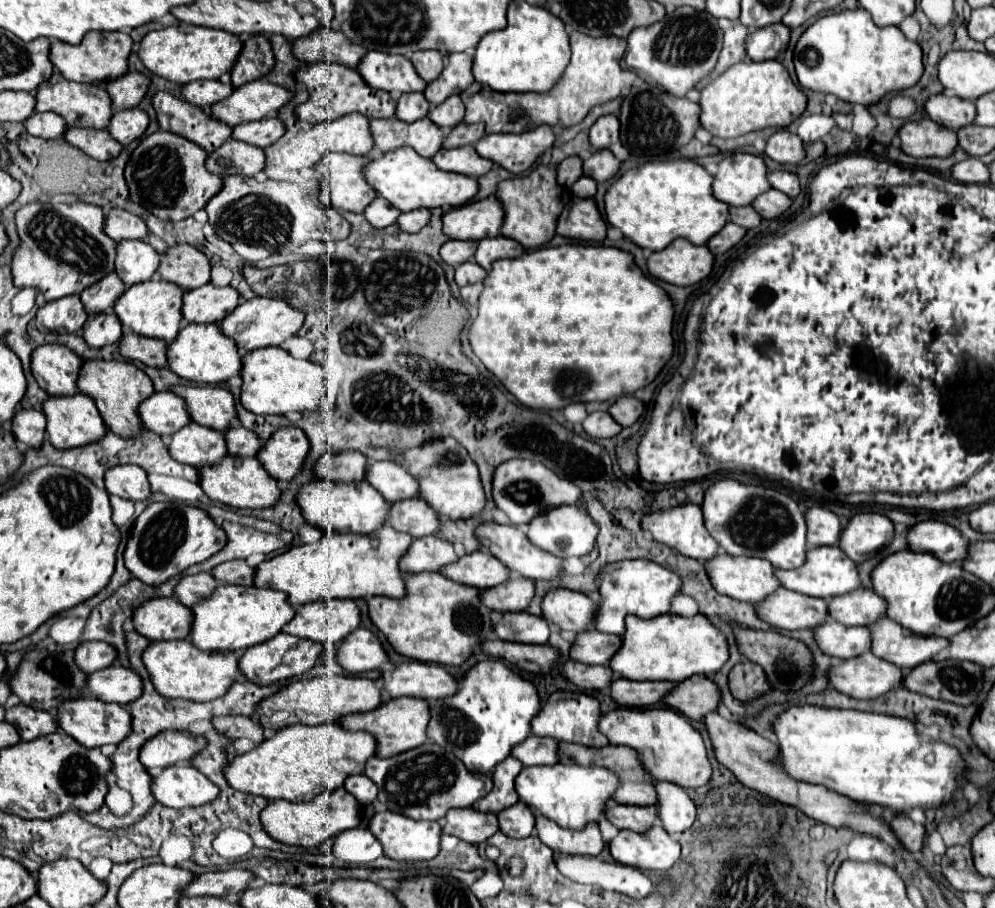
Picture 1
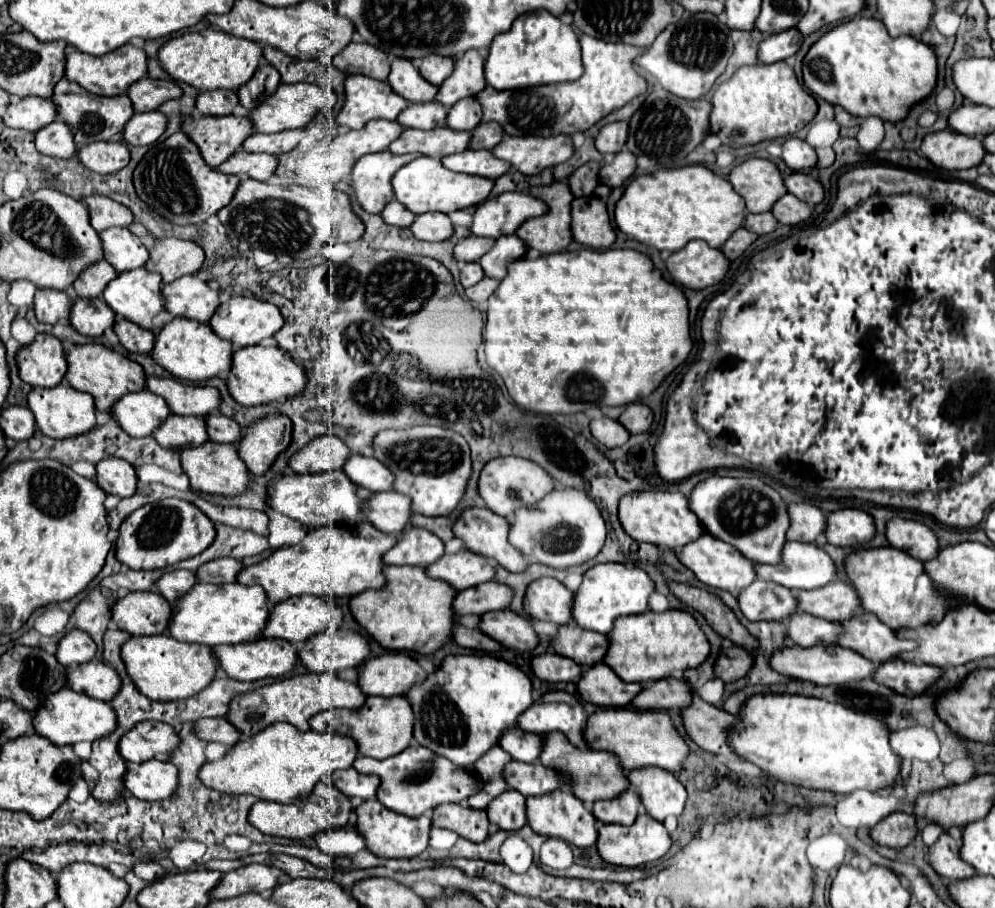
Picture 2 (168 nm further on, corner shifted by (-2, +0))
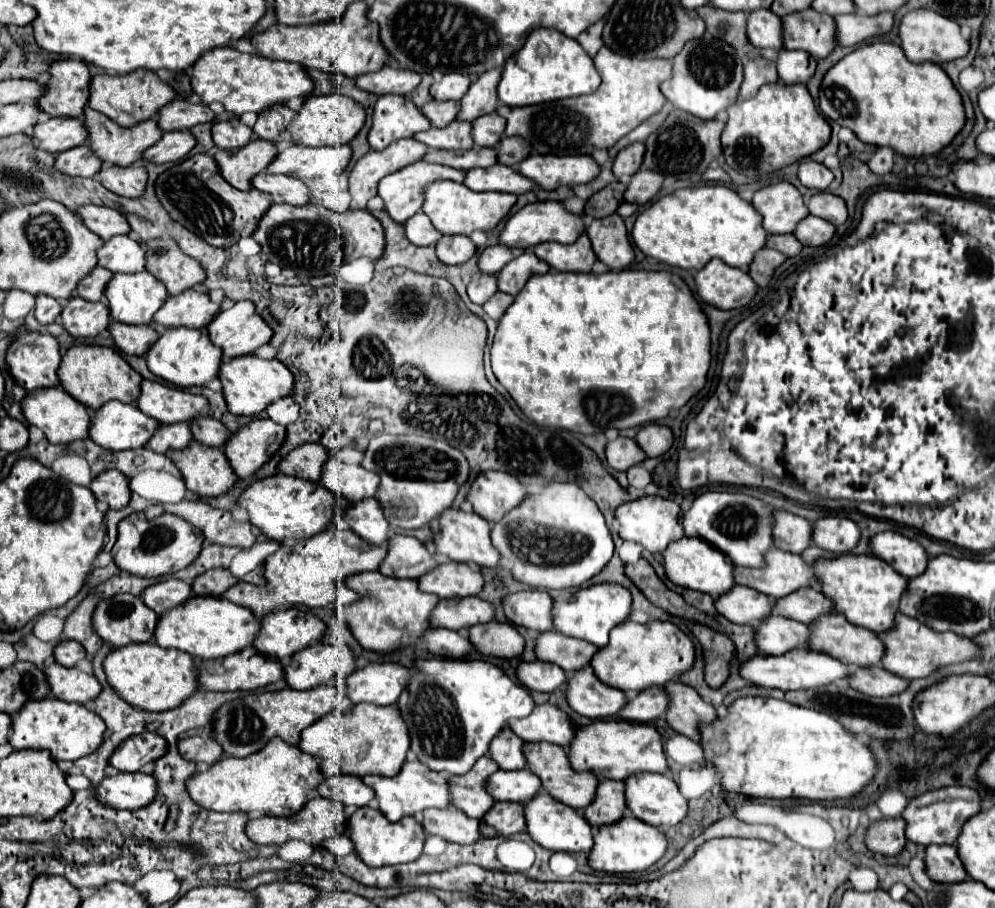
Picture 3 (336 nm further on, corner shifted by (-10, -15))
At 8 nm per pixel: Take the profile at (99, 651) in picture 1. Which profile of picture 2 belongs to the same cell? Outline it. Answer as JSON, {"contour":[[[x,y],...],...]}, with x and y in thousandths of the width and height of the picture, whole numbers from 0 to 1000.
{"contour":[[[71,694],[59,705],[55,720],[59,731],[65,731],[65,733],[83,731],[95,725],[95,707],[85,696]]]}

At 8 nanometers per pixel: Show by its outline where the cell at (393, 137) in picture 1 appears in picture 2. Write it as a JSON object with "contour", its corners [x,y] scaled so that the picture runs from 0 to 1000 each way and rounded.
{"contour":[[[407,141],[407,145],[391,161],[397,170],[423,167],[427,172],[445,174],[451,170],[467,167],[473,154],[473,145],[461,145],[455,141],[435,141],[435,143],[415,143]]]}

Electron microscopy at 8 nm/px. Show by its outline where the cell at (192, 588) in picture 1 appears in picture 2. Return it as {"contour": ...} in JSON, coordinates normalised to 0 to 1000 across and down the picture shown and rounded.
{"contour":[[[172,628],[166,630],[158,641],[156,648],[162,656],[166,656],[166,661],[176,663],[178,659],[182,659],[194,643],[198,641],[196,630],[192,628]]]}

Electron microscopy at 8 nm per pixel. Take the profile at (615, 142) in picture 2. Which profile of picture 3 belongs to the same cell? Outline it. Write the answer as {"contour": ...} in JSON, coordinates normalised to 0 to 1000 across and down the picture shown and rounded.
{"contour":[[[634,157],[628,164],[624,164],[620,169],[620,173],[616,175],[616,191],[618,191],[618,195],[640,191],[642,184],[644,184],[646,169],[648,169],[648,160],[646,157]]]}

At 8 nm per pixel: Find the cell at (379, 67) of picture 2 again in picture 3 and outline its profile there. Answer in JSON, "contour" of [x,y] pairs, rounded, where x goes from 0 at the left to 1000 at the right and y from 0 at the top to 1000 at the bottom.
{"contour":[[[383,74],[381,78],[375,80],[365,80],[357,87],[359,96],[365,100],[371,100],[375,105],[387,105],[387,102],[397,102],[397,105],[409,105],[413,102],[423,89],[423,83],[417,78],[407,78],[407,76],[397,76],[397,74]]]}

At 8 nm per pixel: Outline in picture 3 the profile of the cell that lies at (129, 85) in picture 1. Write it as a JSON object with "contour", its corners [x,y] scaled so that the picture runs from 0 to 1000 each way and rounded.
{"contour":[[[174,109],[158,124],[158,135],[162,144],[176,144],[176,142],[190,142],[194,138],[214,133],[214,122],[206,113],[194,113],[190,109]]]}

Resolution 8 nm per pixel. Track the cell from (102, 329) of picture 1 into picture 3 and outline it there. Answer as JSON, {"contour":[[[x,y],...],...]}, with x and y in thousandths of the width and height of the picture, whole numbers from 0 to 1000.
{"contour":[[[71,327],[61,343],[63,360],[73,371],[97,371],[110,362],[110,338],[102,331],[89,334],[81,327]]]}

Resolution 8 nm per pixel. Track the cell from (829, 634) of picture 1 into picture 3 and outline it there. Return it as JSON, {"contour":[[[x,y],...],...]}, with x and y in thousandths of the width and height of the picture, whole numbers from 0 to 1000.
{"contour":[[[777,677],[773,686],[761,691],[759,708],[769,721],[787,721],[795,715],[811,715],[815,713],[815,693],[797,682],[789,682]]]}

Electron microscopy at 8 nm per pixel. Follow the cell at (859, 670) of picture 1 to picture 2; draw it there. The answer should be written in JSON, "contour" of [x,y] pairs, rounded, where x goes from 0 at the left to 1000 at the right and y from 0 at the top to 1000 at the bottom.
{"contour":[[[801,709],[785,711],[773,722],[773,733],[787,744],[793,744],[797,749],[811,749],[817,753],[847,753],[853,749],[875,747],[879,740],[877,729],[869,727],[865,720],[853,714],[845,714],[843,709],[839,709],[839,714],[829,714],[829,709],[819,709],[817,714],[805,714]]]}

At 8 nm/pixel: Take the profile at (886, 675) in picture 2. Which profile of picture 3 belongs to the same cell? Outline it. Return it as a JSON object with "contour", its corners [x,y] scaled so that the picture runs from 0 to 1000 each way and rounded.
{"contour":[[[873,735],[873,737],[861,737],[857,741],[857,748],[851,748],[853,754],[857,754],[861,761],[877,768],[895,768],[904,765],[914,757],[914,748],[908,748],[887,735]]]}

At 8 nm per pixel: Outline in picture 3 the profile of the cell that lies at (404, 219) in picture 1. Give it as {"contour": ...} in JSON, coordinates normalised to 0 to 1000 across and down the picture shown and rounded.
{"contour":[[[445,259],[437,270],[437,279],[443,285],[443,290],[447,290],[447,292],[467,290],[469,285],[473,285],[477,281],[477,276],[479,276],[479,272],[475,270],[475,265],[471,261],[463,261],[463,259]]]}

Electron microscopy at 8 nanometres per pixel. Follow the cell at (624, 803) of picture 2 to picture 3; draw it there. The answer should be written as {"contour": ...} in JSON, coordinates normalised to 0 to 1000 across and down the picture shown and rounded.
{"contour":[[[606,858],[600,873],[600,884],[588,891],[588,902],[592,902],[592,909],[600,913],[624,904],[628,900],[628,893],[628,862],[616,862],[612,858]]]}

